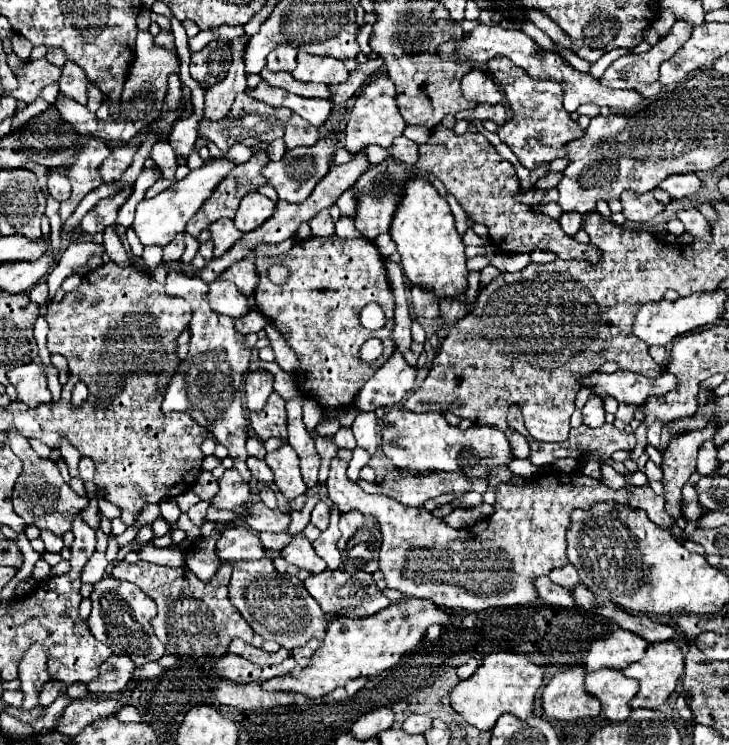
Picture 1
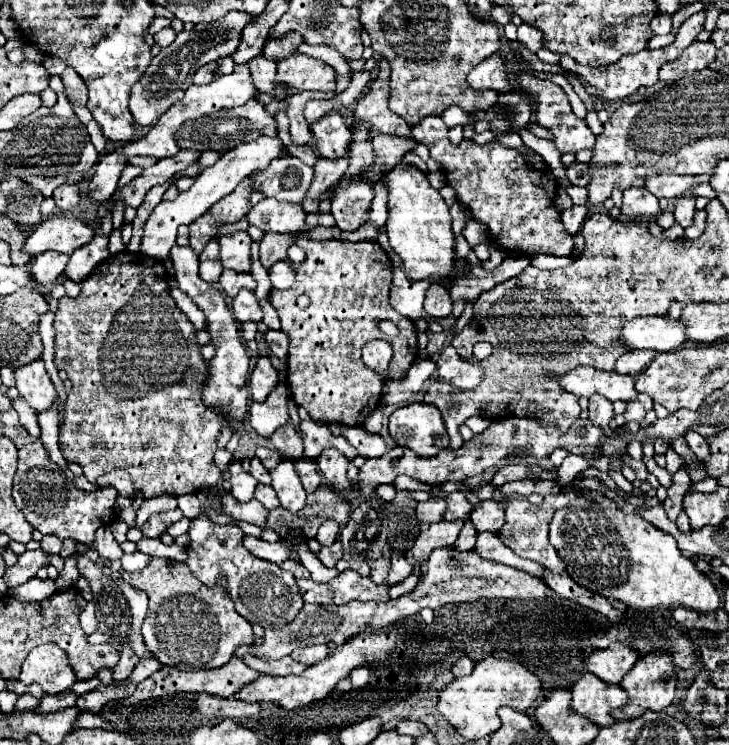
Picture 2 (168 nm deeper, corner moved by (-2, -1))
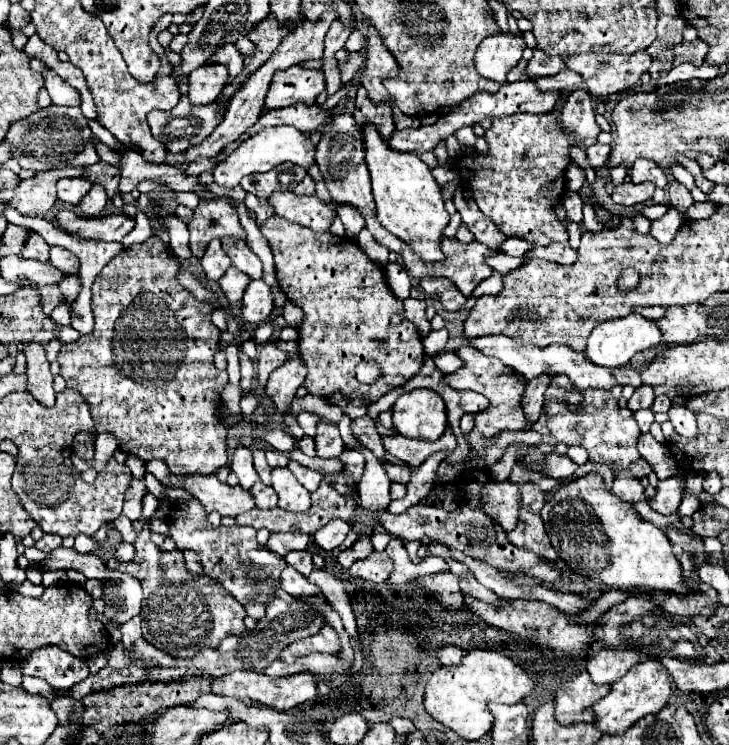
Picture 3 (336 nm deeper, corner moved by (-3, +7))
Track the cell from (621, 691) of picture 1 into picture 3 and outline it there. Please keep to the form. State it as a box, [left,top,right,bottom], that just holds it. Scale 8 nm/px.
[556,672,610,726]

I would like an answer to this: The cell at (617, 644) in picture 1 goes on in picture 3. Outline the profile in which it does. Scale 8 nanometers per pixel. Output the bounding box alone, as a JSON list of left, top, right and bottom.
[588,650,640,684]

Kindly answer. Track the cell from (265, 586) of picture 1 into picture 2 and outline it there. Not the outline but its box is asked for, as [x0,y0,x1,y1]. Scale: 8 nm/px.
[187,514,303,630]

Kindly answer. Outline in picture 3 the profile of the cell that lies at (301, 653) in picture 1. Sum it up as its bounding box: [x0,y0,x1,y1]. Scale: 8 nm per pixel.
[280,622,340,664]

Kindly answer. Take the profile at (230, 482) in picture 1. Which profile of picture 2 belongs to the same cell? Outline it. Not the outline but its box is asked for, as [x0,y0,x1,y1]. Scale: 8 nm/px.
[229,462,257,502]

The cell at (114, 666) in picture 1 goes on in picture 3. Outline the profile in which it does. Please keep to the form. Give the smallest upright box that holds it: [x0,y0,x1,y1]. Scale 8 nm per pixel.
[120,616,142,648]

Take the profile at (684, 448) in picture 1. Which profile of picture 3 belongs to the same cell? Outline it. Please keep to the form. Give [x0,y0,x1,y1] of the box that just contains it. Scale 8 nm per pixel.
[648,476,684,516]

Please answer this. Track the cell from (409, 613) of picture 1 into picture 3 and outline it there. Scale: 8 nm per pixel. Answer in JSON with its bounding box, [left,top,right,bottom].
[210,672,316,710]

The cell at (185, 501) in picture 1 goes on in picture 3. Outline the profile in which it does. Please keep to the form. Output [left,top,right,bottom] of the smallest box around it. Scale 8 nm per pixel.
[108,520,244,658]

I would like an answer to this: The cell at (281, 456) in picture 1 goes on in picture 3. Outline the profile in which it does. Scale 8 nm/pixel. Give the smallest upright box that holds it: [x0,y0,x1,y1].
[272,468,310,512]

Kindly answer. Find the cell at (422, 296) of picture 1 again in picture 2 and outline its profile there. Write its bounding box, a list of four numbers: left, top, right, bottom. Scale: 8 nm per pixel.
[425,284,451,318]

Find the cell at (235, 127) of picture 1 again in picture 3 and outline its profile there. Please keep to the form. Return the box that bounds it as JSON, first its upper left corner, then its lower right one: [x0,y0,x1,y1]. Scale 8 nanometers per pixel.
[148,102,220,152]

